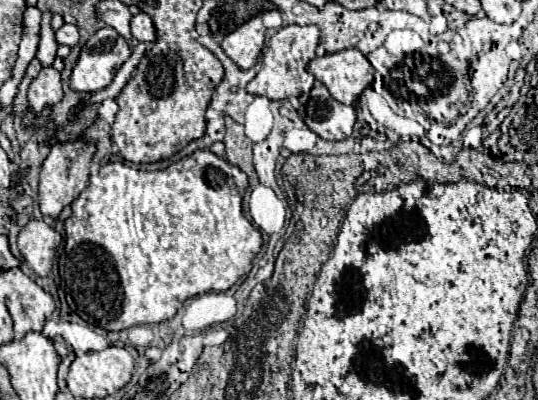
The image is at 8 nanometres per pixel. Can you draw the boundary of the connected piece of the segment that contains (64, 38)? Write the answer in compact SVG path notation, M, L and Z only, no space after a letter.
M63 24L57 32L57 42L59 44L65 44L65 46L75 46L77 44L77 40L79 40L79 30L77 30L77 26L73 26L73 24Z

